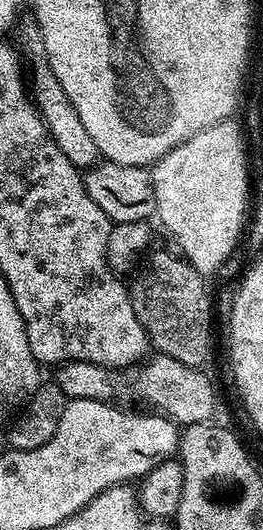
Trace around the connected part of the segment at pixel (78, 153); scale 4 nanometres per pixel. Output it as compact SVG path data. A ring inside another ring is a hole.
M28 20L28 23L21 28L20 42L19 45L22 47L23 57L31 65L32 62L36 65L33 70L32 67L30 70L30 93L35 101L37 110L44 118L44 123L50 132L50 136L62 148L62 154L66 156L66 160L70 160L70 164L81 168L91 168L97 165L102 158L98 144L94 144L90 132L86 132L86 127L82 125L82 120L78 120L78 112L74 112L74 104L70 104L66 92L62 92L62 84L58 84L54 72L48 67L44 56L42 36L35 21Z

